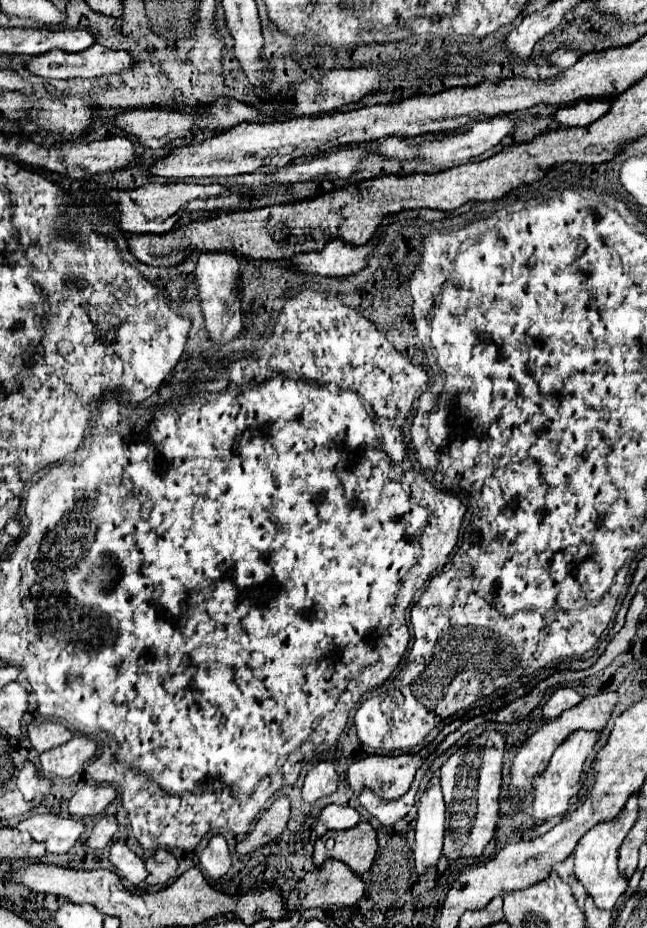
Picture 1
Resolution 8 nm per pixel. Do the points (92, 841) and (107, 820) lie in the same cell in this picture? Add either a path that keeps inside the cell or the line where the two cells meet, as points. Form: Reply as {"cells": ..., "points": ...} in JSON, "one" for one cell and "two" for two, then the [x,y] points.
{"cells":"one","points":[[99,831]]}

